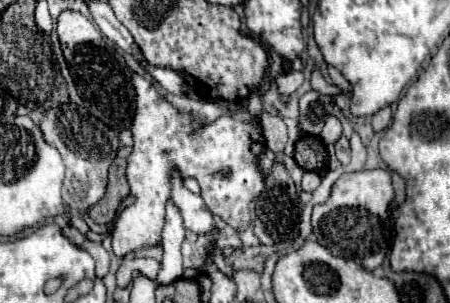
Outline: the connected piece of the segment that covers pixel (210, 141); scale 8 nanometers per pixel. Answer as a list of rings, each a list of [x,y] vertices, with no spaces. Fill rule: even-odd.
[[[133,73],[133,87],[137,95],[137,111],[133,119],[133,151],[127,159],[127,183],[131,189],[131,195],[135,197],[135,203],[121,211],[121,215],[115,221],[113,227],[113,253],[119,257],[125,257],[131,251],[153,247],[161,243],[161,229],[165,223],[167,195],[171,193],[171,167],[177,167],[183,177],[195,177],[201,185],[201,197],[211,209],[213,215],[219,215],[227,225],[231,225],[235,231],[245,231],[251,223],[251,199],[259,197],[259,193],[265,189],[265,177],[257,169],[257,155],[263,151],[263,135],[251,121],[237,121],[233,117],[219,117],[213,123],[197,125],[191,115],[185,115],[177,111],[157,89],[151,81],[145,77]]]

